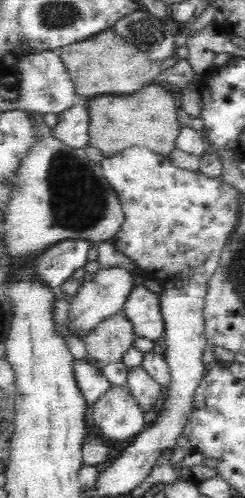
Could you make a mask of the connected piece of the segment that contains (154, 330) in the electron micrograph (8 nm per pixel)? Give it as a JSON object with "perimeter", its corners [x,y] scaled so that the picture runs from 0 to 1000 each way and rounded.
{"perimeter":[[[584,570],[543,578],[502,620],[543,647],[555,673],[637,687],[669,671],[673,643],[657,610],[657,588],[616,586]]]}

